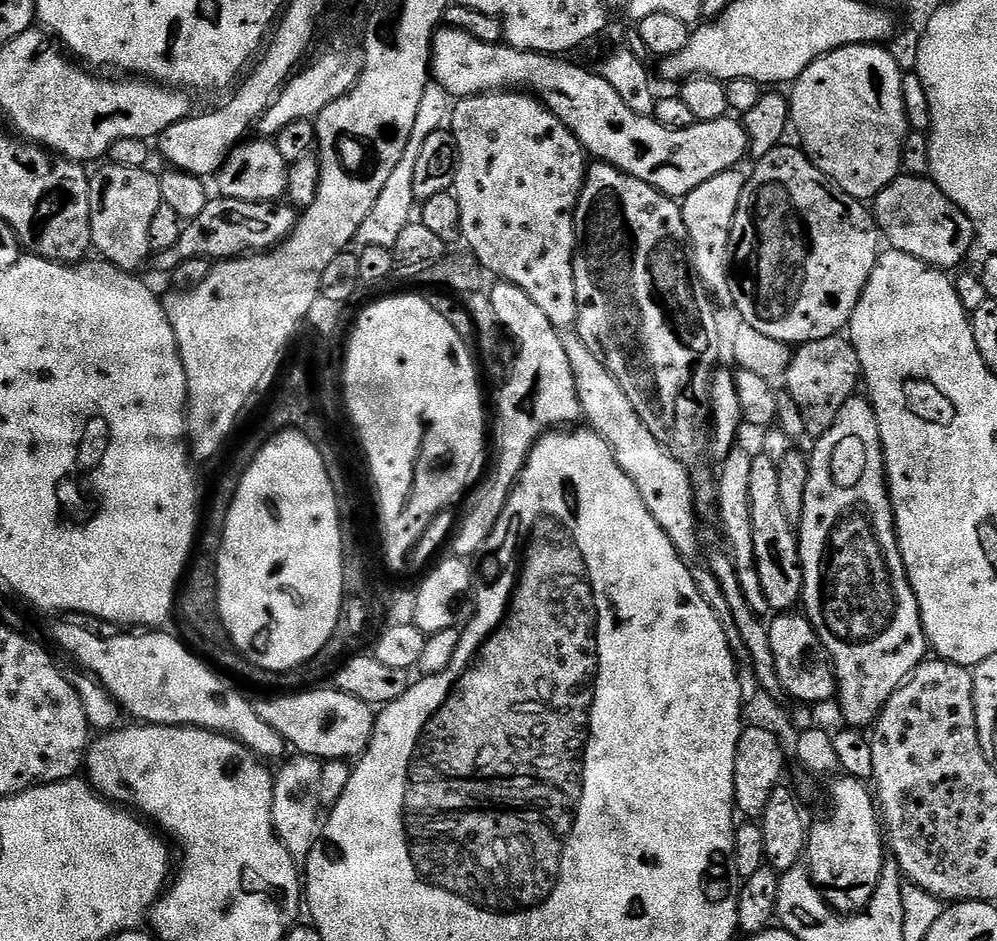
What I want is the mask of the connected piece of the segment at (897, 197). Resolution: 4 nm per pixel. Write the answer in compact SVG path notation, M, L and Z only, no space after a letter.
M903 174L897 176L890 186L886 186L886 190L876 196L874 219L891 251L905 252L924 260L924 248L932 248L932 253L926 256L927 263L941 270L958 267L968 247L974 244L970 218L966 218L964 211L954 206L954 202L950 202L950 198L946 198L946 194L942 194L942 190L930 178Z

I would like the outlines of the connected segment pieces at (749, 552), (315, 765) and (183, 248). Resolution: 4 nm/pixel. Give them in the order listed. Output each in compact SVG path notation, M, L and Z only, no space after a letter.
M737 446L719 461L718 479L716 480L716 502L720 526L724 530L723 543L726 545L728 557L734 562L734 570L738 570L738 583L742 586L742 594L746 594L746 602L758 614L769 611L766 594L762 594L762 582L758 582L758 570L754 558L754 522L750 522L750 466L753 453L747 452L743 446Z
M296 754L293 757L293 760L285 759L279 765L281 776L277 775L274 780L272 817L276 833L279 834L282 843L288 847L297 862L304 862L311 854L312 847L316 845L322 827L322 805L318 798L318 781L322 779L322 763L315 760L313 756Z
M223 198L209 199L206 210L198 218L187 221L174 246L170 250L155 253L156 268L164 274L171 274L182 262L202 258L209 262L234 260L237 256L251 256L257 252L271 252L283 243L296 229L297 209L287 202L242 202Z

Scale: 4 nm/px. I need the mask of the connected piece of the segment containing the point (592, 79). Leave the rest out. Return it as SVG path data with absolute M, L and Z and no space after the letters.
M444 26L433 35L430 76L453 98L480 96L484 92L527 90L539 98L572 131L589 157L596 156L592 158L605 164L613 164L620 172L658 189L663 196L688 196L698 186L702 186L702 182L723 172L733 171L739 165L736 163L748 152L748 135L739 119L706 120L691 124L689 128L667 128L651 116L634 114L634 110L630 110L630 106L626 106L626 102L618 98L618 93L611 88L610 82L603 80L595 71L587 72L580 64L571 64L568 58L542 52L519 52L504 42L478 42L476 38L457 28Z

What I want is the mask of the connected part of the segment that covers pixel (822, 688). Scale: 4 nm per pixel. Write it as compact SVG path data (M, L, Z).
M795 611L785 612L783 614L773 615L768 624L768 633L770 634L770 650L774 654L774 666L778 670L780 687L785 693L789 692L794 699L800 700L801 705L817 706L824 704L828 699L836 696L836 673L832 671L832 661L828 651L822 646L814 626L808 620L807 615L799 614Z

